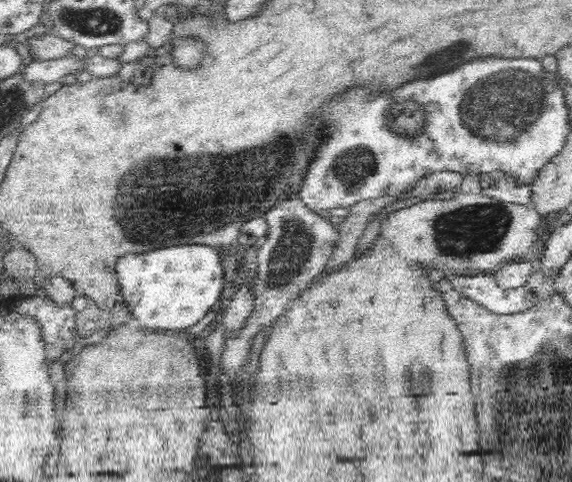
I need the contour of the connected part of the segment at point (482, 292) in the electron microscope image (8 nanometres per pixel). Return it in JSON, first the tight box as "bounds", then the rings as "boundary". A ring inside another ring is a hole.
{"bounds":[446,275,540,314],"boundary":[[[493,275],[446,276],[452,288],[494,314],[516,314],[540,302],[527,286],[507,289],[497,284]]]}

